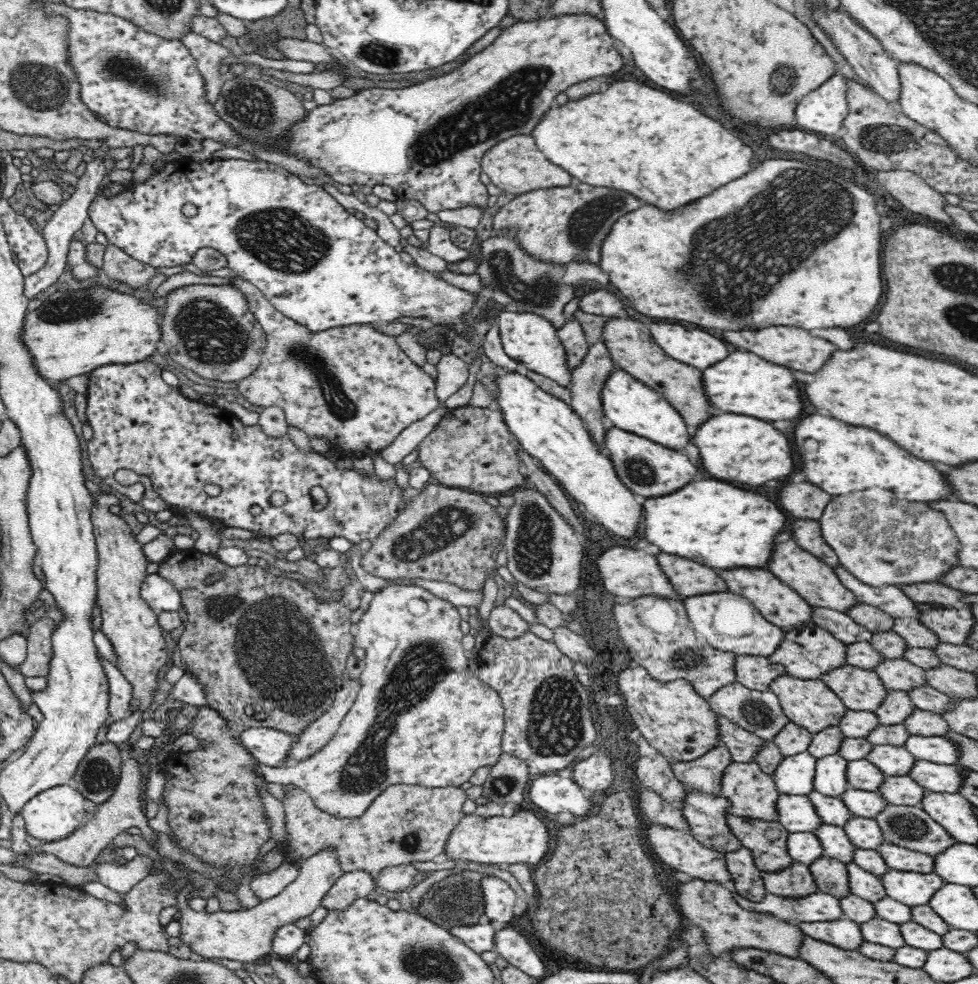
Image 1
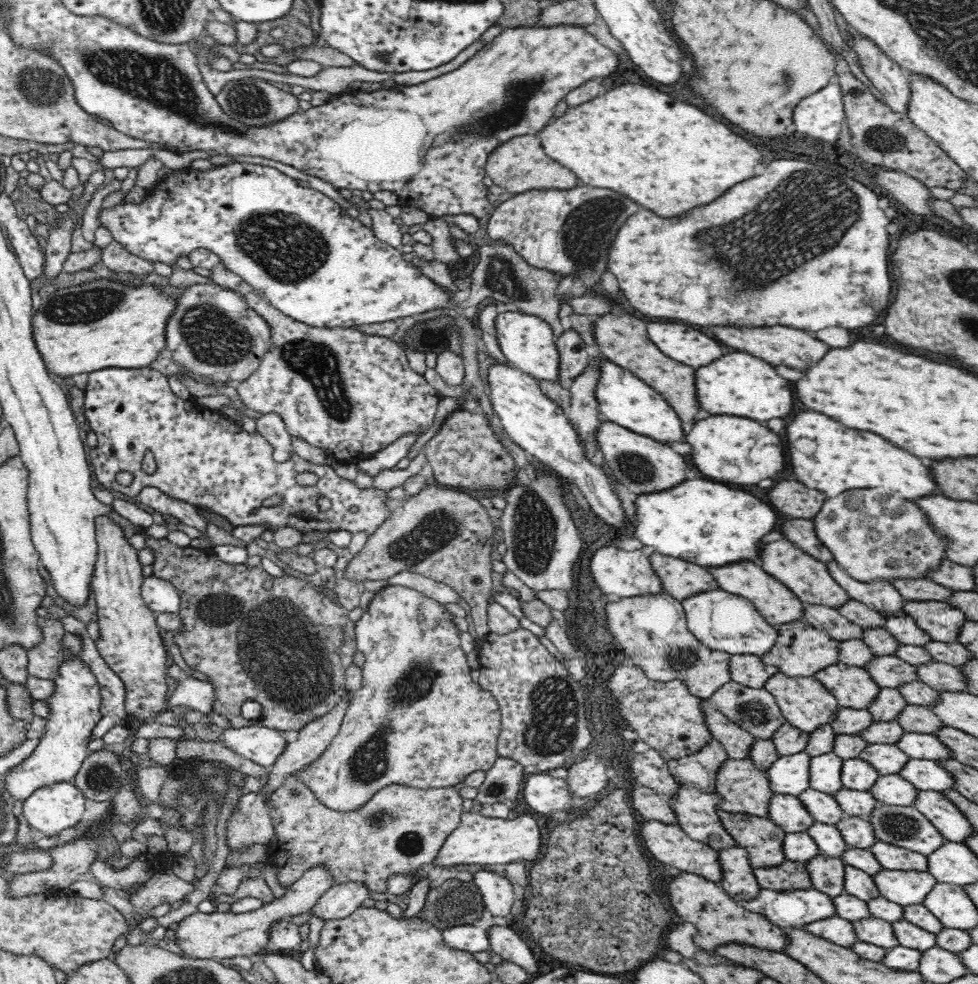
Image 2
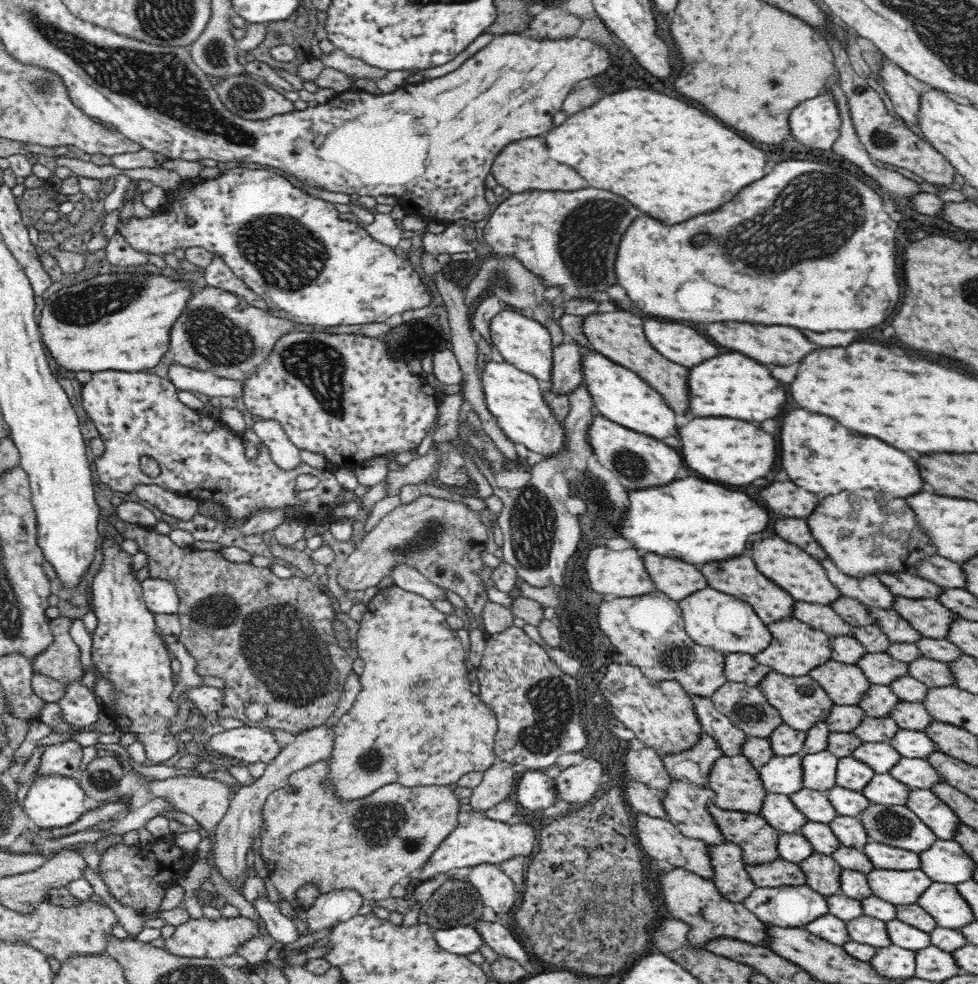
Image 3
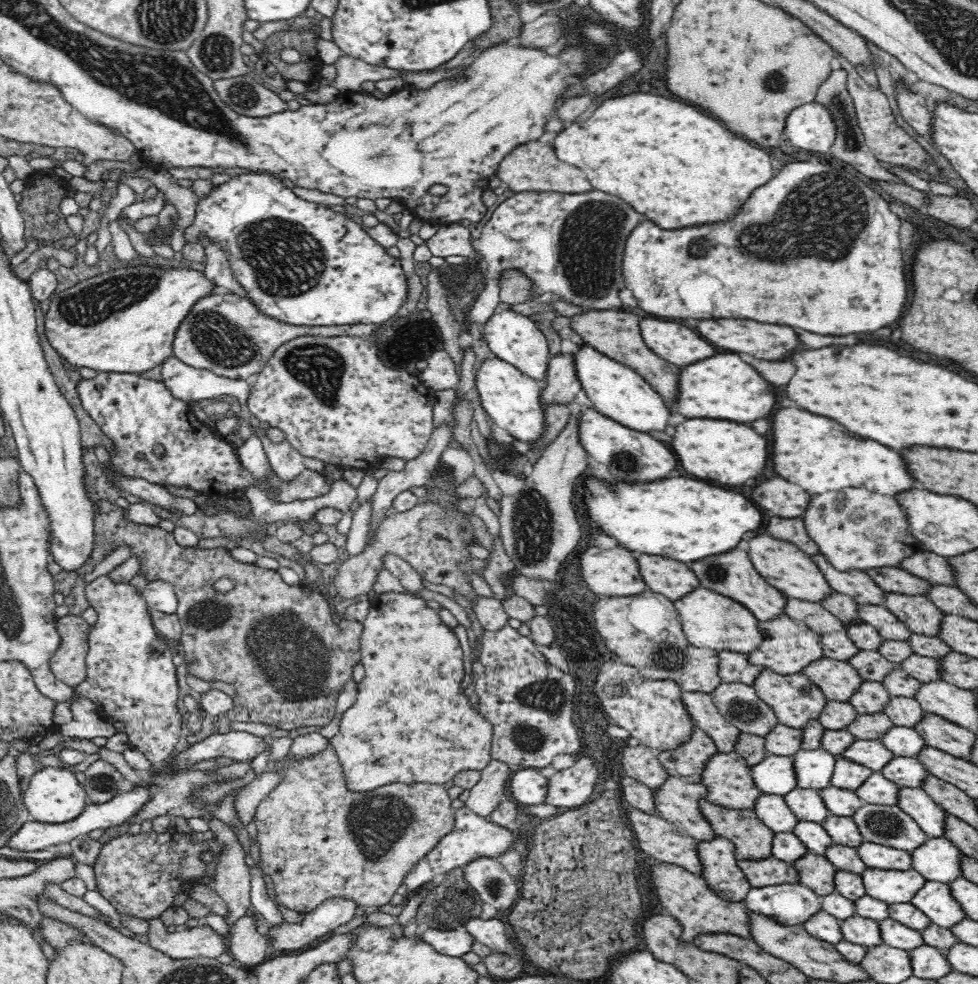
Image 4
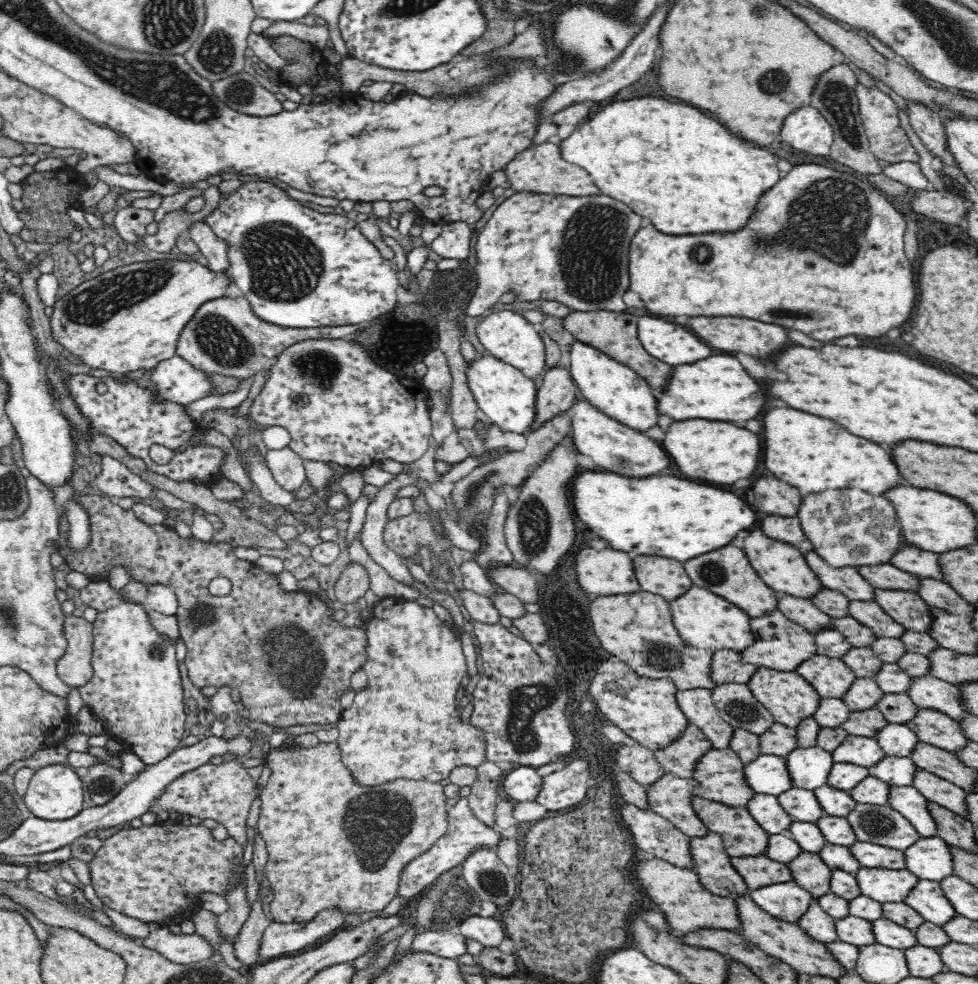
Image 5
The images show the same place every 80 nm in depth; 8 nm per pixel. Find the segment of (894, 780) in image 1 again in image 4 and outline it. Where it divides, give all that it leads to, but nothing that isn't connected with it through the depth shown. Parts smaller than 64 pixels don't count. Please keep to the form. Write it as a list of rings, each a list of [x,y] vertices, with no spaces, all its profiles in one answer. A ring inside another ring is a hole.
[[[873,771],[870,778],[855,790],[864,803],[894,806],[898,804],[901,788],[881,772]]]

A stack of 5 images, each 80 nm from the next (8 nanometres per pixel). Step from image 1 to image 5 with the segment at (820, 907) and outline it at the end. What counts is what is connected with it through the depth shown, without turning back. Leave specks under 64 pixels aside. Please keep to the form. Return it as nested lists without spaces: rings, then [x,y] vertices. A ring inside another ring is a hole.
[[[795,882],[771,884],[749,890],[752,901],[762,910],[782,921],[796,923],[816,900],[805,888]]]

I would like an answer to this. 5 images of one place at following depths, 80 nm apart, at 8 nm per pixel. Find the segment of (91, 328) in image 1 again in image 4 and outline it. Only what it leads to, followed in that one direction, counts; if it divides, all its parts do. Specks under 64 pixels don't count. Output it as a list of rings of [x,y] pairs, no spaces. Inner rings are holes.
[[[136,266],[131,268],[120,268],[100,275],[82,280],[72,287],[69,287],[57,294],[52,294],[49,298],[49,307],[44,314],[44,334],[52,348],[60,355],[60,358],[66,360],[70,365],[76,367],[92,368],[96,372],[118,372],[118,373],[136,373],[140,374],[146,370],[154,369],[158,364],[162,364],[172,354],[172,344],[174,334],[178,330],[178,325],[184,320],[190,308],[200,300],[202,296],[208,296],[214,292],[214,285],[206,279],[204,273],[198,270],[186,270],[186,268],[159,268],[155,266]]]

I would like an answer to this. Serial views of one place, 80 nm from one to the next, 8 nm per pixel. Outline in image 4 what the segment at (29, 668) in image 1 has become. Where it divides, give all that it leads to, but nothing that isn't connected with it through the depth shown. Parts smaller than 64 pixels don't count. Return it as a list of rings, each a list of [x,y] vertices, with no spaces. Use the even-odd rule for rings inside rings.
[[[66,615],[58,617],[56,620],[56,631],[60,635],[60,646],[57,646],[56,652],[50,656],[48,667],[50,667],[50,671],[58,680],[73,688],[86,678],[85,658],[89,651],[88,634],[90,630],[91,626],[82,617]]]

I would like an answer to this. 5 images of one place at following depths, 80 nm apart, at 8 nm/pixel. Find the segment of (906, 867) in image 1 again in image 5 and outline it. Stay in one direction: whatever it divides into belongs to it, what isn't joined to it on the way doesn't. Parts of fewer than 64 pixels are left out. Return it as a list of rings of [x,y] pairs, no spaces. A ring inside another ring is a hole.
[[[856,842],[850,848],[854,858],[863,867],[902,870],[906,869],[906,855],[903,850],[880,846],[873,842]]]

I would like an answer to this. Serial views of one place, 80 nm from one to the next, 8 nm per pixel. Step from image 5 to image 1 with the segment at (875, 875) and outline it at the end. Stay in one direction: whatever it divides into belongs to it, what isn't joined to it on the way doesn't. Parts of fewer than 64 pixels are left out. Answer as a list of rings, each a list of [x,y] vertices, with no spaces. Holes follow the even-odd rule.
[[[889,869],[881,879],[887,896],[912,907],[928,905],[934,894],[946,884],[935,872],[922,874]]]

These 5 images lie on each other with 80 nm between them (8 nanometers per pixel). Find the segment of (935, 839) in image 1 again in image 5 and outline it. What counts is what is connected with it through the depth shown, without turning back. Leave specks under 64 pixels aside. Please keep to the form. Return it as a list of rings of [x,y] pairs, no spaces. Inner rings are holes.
[[[858,803],[847,819],[860,842],[873,842],[905,851],[922,838],[911,822],[890,804]]]

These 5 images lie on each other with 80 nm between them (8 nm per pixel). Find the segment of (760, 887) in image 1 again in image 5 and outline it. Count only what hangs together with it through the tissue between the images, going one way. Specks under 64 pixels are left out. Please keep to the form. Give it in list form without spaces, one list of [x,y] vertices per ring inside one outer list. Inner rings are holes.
[[[709,831],[702,838],[691,837],[690,848],[694,871],[712,894],[734,900],[748,894],[748,885],[731,865],[731,856],[725,851],[721,835]]]

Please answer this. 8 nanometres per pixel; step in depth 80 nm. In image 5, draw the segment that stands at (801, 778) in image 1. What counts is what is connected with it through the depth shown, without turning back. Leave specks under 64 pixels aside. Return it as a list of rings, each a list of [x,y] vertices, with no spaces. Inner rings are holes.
[[[761,754],[745,765],[744,774],[755,793],[778,796],[793,787],[785,757]]]

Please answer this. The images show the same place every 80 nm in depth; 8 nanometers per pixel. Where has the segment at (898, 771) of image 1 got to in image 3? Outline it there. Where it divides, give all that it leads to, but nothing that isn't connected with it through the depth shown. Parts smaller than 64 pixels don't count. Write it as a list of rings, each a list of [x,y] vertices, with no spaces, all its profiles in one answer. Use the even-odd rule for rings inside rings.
[[[864,742],[851,756],[865,762],[876,775],[889,773],[904,757],[889,743],[884,742]]]

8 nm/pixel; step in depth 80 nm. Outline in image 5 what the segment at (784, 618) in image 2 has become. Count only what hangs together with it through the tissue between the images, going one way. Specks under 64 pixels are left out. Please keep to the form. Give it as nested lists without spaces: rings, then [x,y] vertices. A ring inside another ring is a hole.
[[[724,546],[722,550],[702,554],[690,562],[684,562],[684,568],[693,580],[693,584],[714,592],[738,608],[748,613],[751,618],[758,618],[778,610],[778,594],[772,590],[761,578],[760,575],[750,566],[746,554],[736,546]]]

